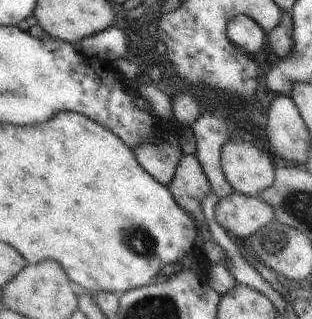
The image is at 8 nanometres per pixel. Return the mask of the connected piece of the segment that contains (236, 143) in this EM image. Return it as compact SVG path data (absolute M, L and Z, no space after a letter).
M241 139L230 140L224 145L221 167L233 192L260 196L274 184L274 163L270 155Z

